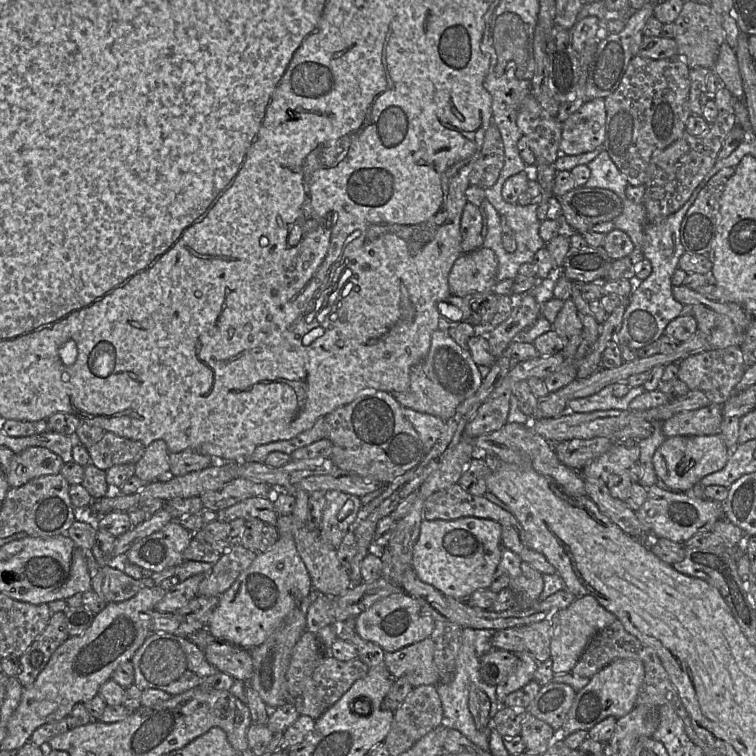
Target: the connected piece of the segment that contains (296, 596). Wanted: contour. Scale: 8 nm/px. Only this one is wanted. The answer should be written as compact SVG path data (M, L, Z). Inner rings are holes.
M280 536L267 551L258 553L232 586L219 596L207 629L217 641L244 649L261 645L313 590L308 570L292 536Z

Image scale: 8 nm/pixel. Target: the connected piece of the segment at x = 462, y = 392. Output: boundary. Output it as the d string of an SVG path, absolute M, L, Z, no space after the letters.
M438 329L431 335L427 356L411 371L408 391L391 394L402 407L447 421L461 403L478 391L483 378L483 371L475 364L468 349L462 349L445 329Z

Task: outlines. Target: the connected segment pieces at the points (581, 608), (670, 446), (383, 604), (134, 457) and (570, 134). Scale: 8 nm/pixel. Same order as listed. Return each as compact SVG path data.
M592 595L576 597L568 607L559 611L559 622L550 642L553 673L559 675L571 672L591 638L616 619L617 617L602 607Z
M721 435L667 437L653 455L656 476L671 491L687 492L702 478L721 470L727 463L730 450Z
M403 590L378 600L354 619L356 633L364 640L376 643L385 652L394 652L429 638L434 625L432 616L423 613L421 603Z
M105 432L99 442L86 448L90 463L106 471L115 465L136 464L146 447L139 441Z
M605 99L588 100L562 123L559 155L592 152L604 143L605 134Z

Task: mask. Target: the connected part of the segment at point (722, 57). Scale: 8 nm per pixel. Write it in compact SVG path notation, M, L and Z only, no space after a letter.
M726 42L720 46L713 70L735 98L739 100L744 99L743 82L736 52Z

